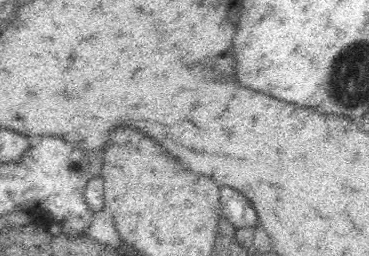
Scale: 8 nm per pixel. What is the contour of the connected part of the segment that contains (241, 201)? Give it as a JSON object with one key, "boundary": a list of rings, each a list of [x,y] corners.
{"boundary":[[[220,187],[221,211],[223,217],[234,227],[256,227],[258,217],[248,199],[235,189]]]}

